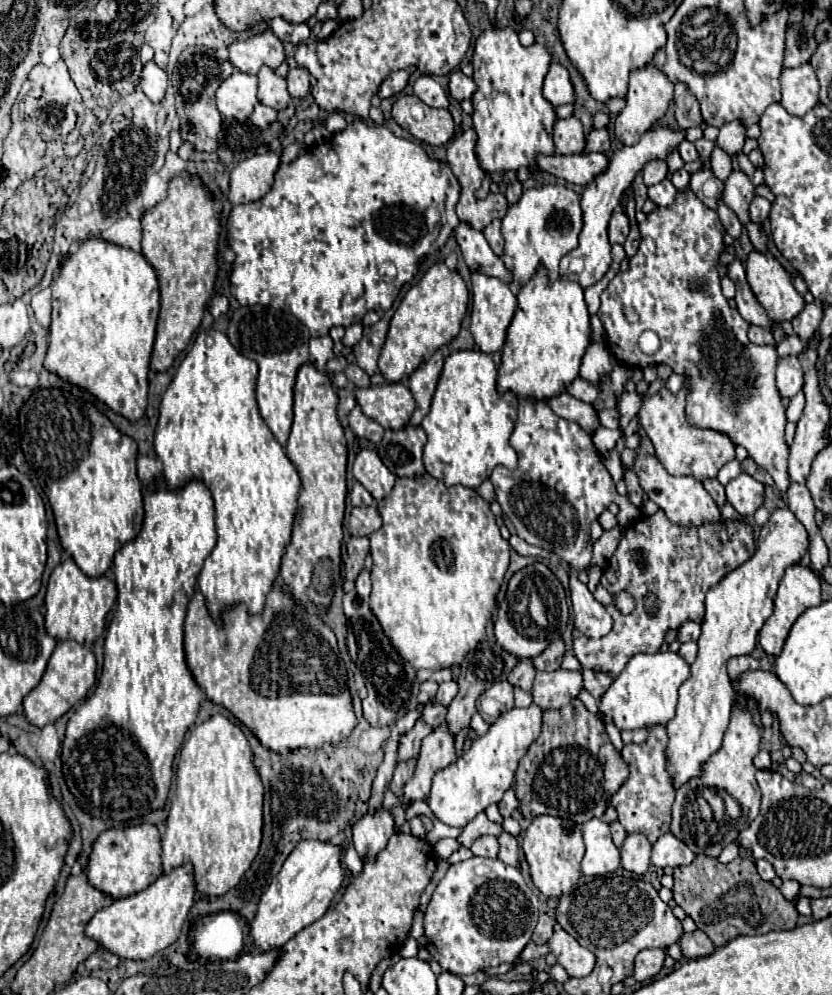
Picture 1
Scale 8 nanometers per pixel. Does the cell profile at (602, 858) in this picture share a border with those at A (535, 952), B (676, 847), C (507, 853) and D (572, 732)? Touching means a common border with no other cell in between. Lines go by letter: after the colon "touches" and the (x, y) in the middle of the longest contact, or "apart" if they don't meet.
A: apart
B: apart
C: apart
D: touches (590, 818)

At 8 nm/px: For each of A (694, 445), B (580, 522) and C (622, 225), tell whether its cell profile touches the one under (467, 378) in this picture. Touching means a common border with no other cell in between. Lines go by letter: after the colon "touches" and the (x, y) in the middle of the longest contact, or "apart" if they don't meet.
A: apart
B: touches (511, 445)
C: apart

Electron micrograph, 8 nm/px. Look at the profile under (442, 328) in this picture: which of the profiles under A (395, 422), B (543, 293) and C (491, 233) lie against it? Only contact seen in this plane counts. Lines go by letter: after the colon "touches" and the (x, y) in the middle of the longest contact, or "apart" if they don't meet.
A: touches (395, 382)
B: apart
C: apart

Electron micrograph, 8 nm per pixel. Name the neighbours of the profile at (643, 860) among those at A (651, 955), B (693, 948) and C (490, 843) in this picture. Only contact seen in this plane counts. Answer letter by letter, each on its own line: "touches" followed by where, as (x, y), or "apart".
A: apart
B: apart
C: apart

